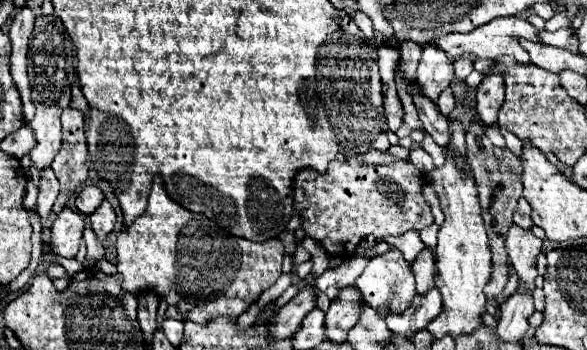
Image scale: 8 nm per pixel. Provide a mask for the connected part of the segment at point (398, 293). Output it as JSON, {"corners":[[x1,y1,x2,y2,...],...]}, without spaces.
{"corners":[[390,248,386,254,370,258,366,270,356,280,356,286,362,292,364,302,368,306,372,306,374,310,378,310,380,316,384,316,388,310,396,310,396,312,406,310,410,306,412,298,414,298,414,292,416,292,412,268,406,262,406,258,402,256,402,252,396,250,396,248]]}

